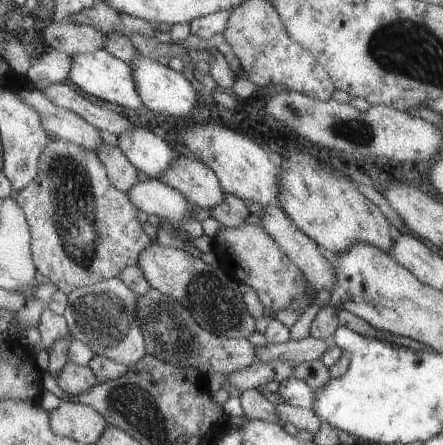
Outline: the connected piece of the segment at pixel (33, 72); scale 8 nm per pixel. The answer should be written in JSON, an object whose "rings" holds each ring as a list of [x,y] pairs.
{"rings":[[[53,49],[40,54],[27,69],[25,79],[40,90],[50,84],[64,81],[68,77],[70,57]]]}

